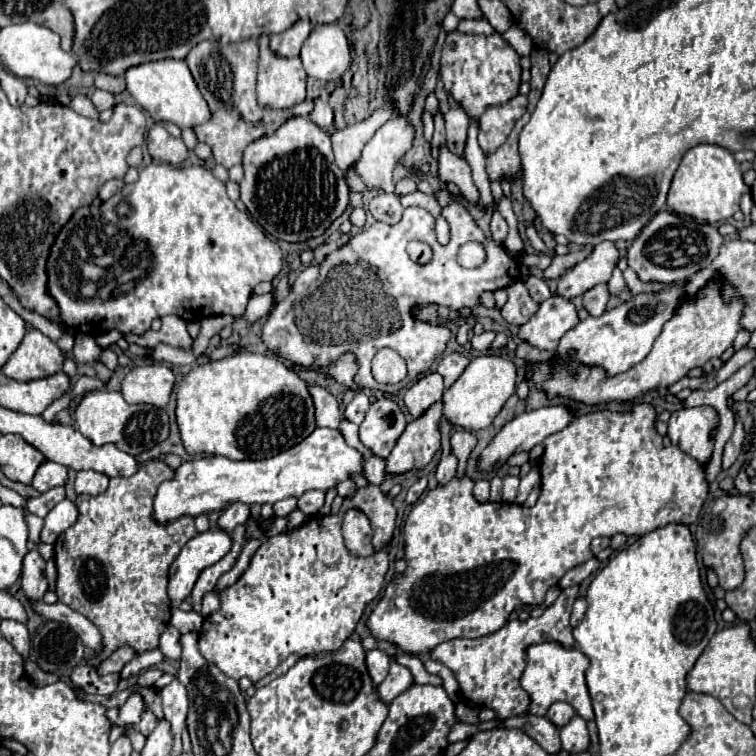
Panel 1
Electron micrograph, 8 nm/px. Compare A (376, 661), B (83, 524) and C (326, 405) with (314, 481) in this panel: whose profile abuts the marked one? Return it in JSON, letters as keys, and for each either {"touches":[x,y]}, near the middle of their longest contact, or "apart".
{"A":"apart","B":{"touches":[152,505]},"C":{"touches":[327,427]}}

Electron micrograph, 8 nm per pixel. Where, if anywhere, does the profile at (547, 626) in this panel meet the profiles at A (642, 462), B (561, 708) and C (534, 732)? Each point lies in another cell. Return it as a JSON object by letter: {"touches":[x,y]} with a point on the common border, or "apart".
{"A":{"touches":[468,637]},"B":"apart","C":{"touches":[515,715]}}

